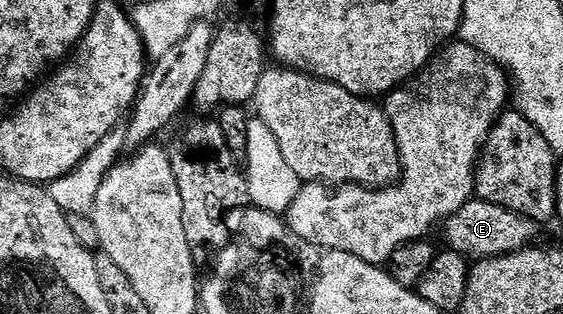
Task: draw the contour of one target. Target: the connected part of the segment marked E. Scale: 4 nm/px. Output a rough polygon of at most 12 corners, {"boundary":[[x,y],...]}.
{"boundary":[[471,200],[445,219],[448,249],[480,260],[530,245],[539,226]]}

